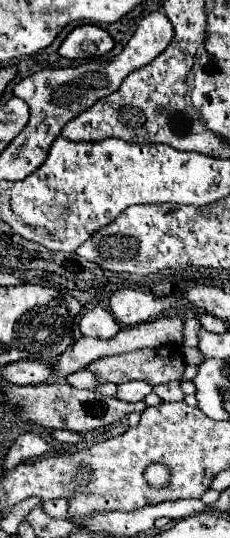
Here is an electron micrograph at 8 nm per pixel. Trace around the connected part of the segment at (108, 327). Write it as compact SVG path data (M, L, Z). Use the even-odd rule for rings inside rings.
M95 305L93 309L89 309L79 323L79 329L85 337L95 337L95 339L109 339L119 331L119 323L113 319L113 315Z

